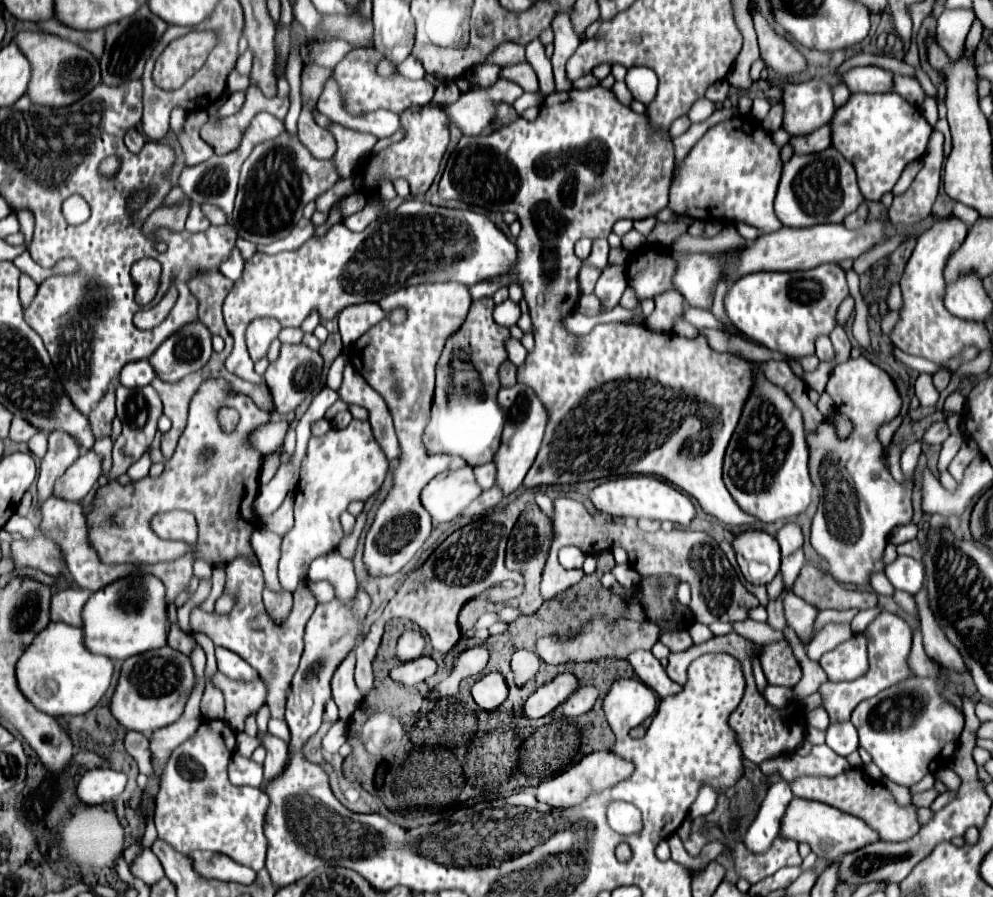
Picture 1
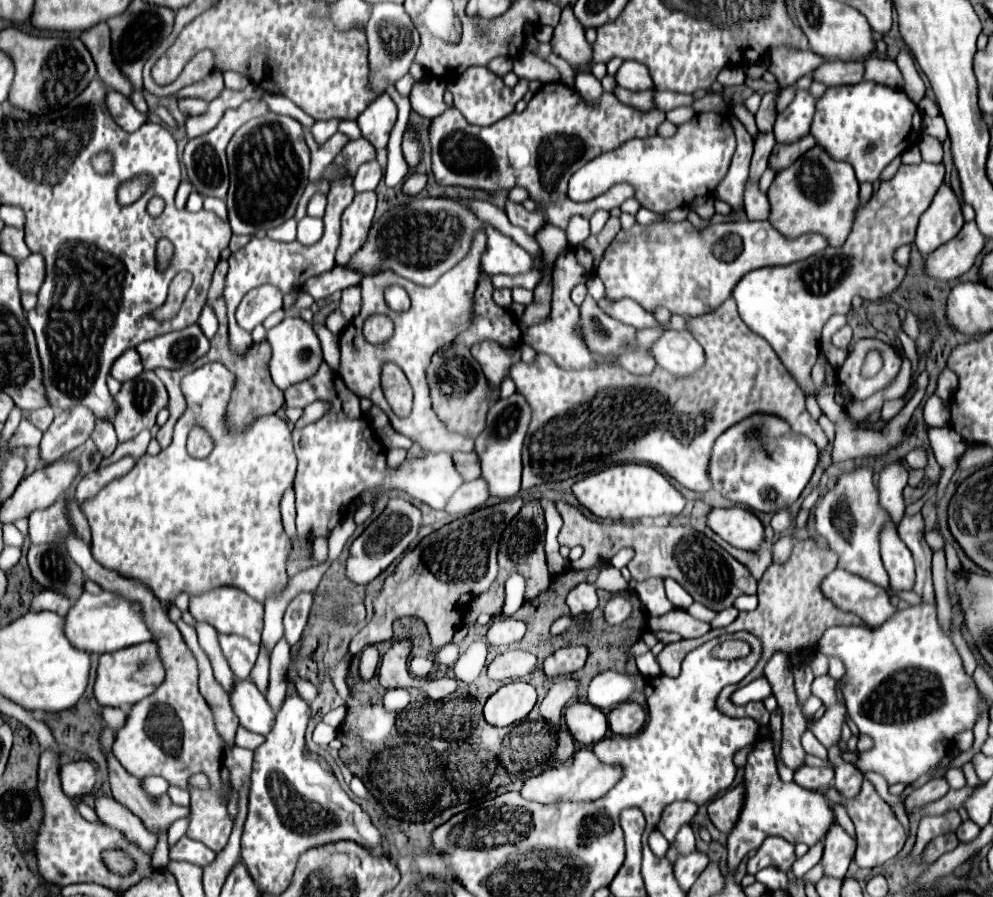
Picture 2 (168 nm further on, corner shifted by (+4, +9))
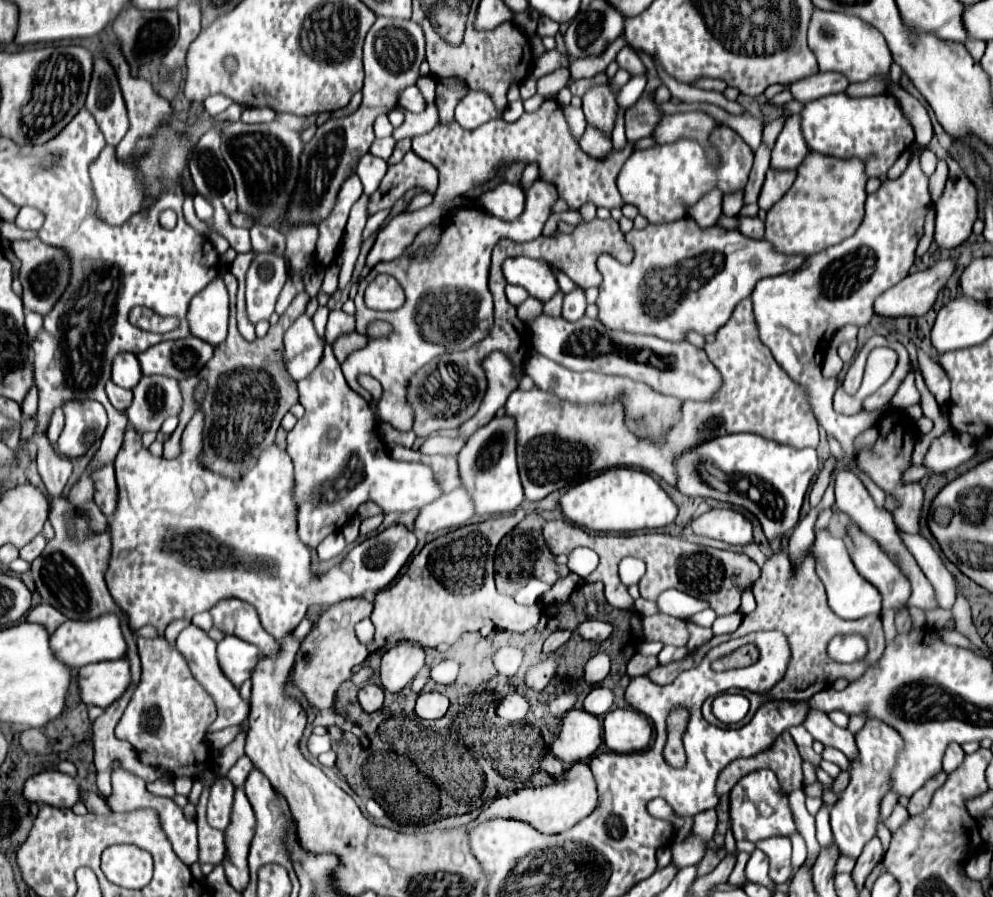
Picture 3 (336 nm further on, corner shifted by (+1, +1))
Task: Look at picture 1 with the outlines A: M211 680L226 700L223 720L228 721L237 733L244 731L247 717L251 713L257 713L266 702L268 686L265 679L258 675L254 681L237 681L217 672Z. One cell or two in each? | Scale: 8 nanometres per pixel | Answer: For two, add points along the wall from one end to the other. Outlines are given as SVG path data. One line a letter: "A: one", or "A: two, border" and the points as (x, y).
A: one

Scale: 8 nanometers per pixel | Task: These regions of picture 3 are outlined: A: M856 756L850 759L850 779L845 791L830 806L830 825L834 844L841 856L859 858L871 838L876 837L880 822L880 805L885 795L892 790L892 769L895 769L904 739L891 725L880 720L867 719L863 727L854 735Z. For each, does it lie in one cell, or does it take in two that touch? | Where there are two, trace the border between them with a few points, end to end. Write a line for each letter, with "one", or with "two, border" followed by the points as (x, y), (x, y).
A: one

